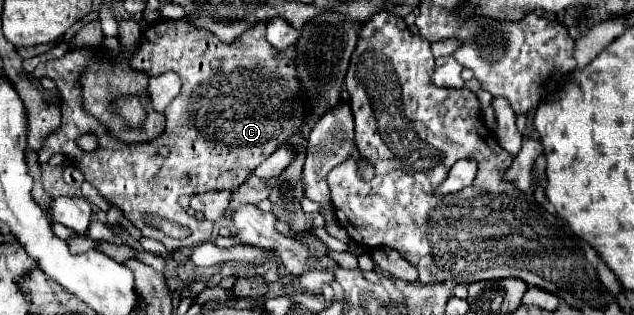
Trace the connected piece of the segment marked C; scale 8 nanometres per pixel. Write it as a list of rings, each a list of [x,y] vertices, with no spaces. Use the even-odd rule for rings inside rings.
[[[187,17],[149,23],[141,31],[129,65],[149,77],[167,71],[175,71],[181,77],[181,93],[165,109],[165,131],[149,143],[123,143],[85,111],[79,79],[89,61],[105,57],[101,49],[71,49],[61,59],[39,63],[33,79],[49,77],[61,93],[61,125],[43,141],[43,147],[37,151],[39,161],[47,161],[53,153],[65,155],[85,175],[85,181],[97,187],[111,205],[119,207],[145,237],[161,241],[171,253],[209,241],[213,223],[188,215],[179,205],[179,197],[203,191],[235,191],[263,159],[273,155],[303,127],[303,115],[299,103],[295,103],[299,101],[295,45],[287,51],[275,51],[265,39],[265,27],[267,23],[257,23],[257,27],[247,29],[235,43],[223,43],[211,31],[191,27],[191,19]],[[291,103],[295,105],[289,109]],[[89,131],[99,137],[99,149],[93,153],[79,149],[75,143],[79,135]],[[145,215],[157,215],[189,227],[191,237],[167,237],[161,229],[147,223]]]

